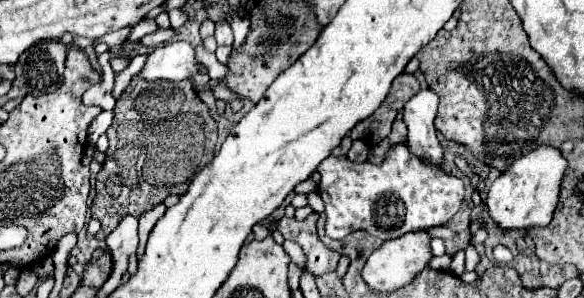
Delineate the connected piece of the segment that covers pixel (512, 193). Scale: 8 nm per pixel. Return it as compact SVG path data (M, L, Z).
M539 145L533 153L515 159L507 171L503 171L491 185L487 193L487 207L491 219L501 229L519 229L519 227L543 227L553 221L553 213L559 201L559 187L567 169L565 157L559 149L549 145Z

